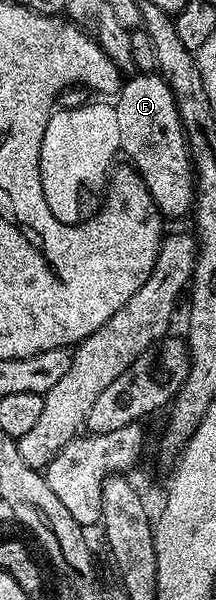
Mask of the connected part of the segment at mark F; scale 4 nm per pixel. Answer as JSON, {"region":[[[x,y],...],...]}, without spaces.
{"region":[[[137,73],[121,85],[114,105],[118,114],[123,157],[144,177],[154,204],[165,219],[180,218],[193,209],[196,201],[196,172],[188,156],[178,104],[159,73]]]}

